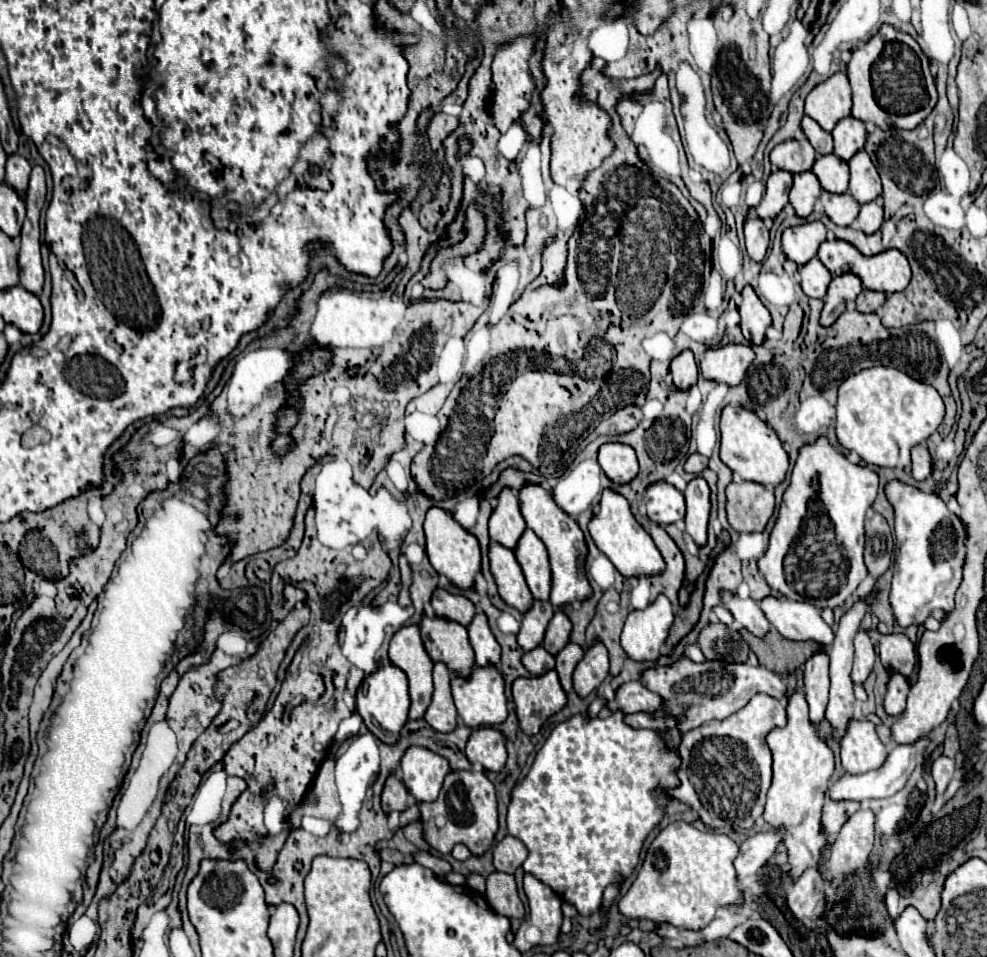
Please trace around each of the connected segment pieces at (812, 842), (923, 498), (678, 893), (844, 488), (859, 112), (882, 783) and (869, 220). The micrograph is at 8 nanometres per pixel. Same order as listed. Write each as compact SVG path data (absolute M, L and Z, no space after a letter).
M794 693L788 701L788 725L768 735L768 747L774 757L774 779L768 791L768 801L764 809L764 821L772 827L786 825L788 835L784 837L784 845L788 849L788 861L792 867L792 879L800 877L804 869L820 865L822 847L826 843L826 835L820 833L820 815L824 805L824 791L830 785L830 777L834 773L834 757L828 749L826 741L820 739L818 731L812 731L808 723L808 705L804 703L802 693Z
M890 481L886 485L886 495L894 505L896 515L896 563L890 587L890 607L894 621L906 629L910 625L924 625L934 609L942 609L944 613L954 611L954 593L962 583L968 535L962 521L946 507L938 495L924 493L900 481Z
M686 821L670 823L652 841L636 881L618 901L620 915L626 919L648 919L660 925L670 923L694 931L704 929L714 921L720 907L740 905L744 901L734 869L738 851L738 843L728 835L700 831Z
M820 437L812 445L800 449L798 461L792 469L790 487L784 493L778 521L770 533L770 545L764 557L758 559L758 569L764 573L766 583L778 595L792 601L806 601L820 609L836 609L846 603L868 571L862 561L864 553L864 521L866 511L874 503L878 493L878 475L860 465L852 465L842 453L838 453L826 437Z
M884 25L866 45L852 51L848 63L848 79L852 85L852 117L874 123L882 131L890 127L914 129L936 105L936 83L930 75L930 61L920 45L892 25Z
M920 739L920 743L914 743L912 747L894 747L892 753L888 755L888 763L884 763L884 767L880 767L876 771L868 771L864 775L848 775L846 773L826 791L826 797L830 801L866 801L866 799L884 799L884 797L898 793L906 785L910 773L916 767L914 755L918 751L924 753L926 745L928 745L928 739Z
M876 201L866 203L860 209L860 215L858 215L854 227L860 229L866 235L872 235L872 233L876 233L880 229L880 225L882 225L882 205L876 203Z

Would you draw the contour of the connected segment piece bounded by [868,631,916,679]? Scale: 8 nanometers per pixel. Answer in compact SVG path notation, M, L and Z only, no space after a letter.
M868 631L870 639L878 643L880 655L884 657L884 667L888 673L900 673L906 679L912 677L916 667L916 649L908 641L904 633L892 633L892 635L880 635L878 631Z

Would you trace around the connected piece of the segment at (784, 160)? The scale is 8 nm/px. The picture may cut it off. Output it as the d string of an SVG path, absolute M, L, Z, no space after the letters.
M792 139L772 149L770 161L774 169L782 169L796 175L796 173L804 173L812 169L816 161L816 151L812 151L812 145L808 143L808 139L802 139L802 141Z

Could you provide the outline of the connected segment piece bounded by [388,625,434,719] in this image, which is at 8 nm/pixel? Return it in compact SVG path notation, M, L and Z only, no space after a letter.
M416 625L402 627L390 641L390 663L402 669L410 687L410 719L422 719L432 699L432 659L424 651L420 629Z

